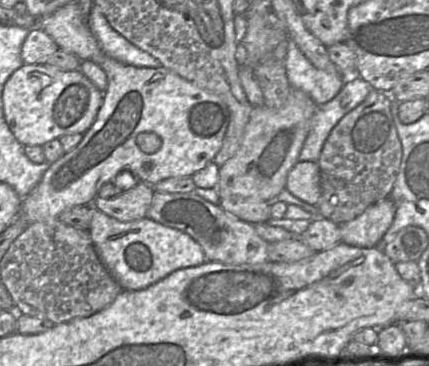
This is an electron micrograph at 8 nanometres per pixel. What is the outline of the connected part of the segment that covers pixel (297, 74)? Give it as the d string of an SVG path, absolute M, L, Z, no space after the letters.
M289 40L285 58L286 76L291 88L305 92L317 105L332 100L345 84L340 73L318 69Z

